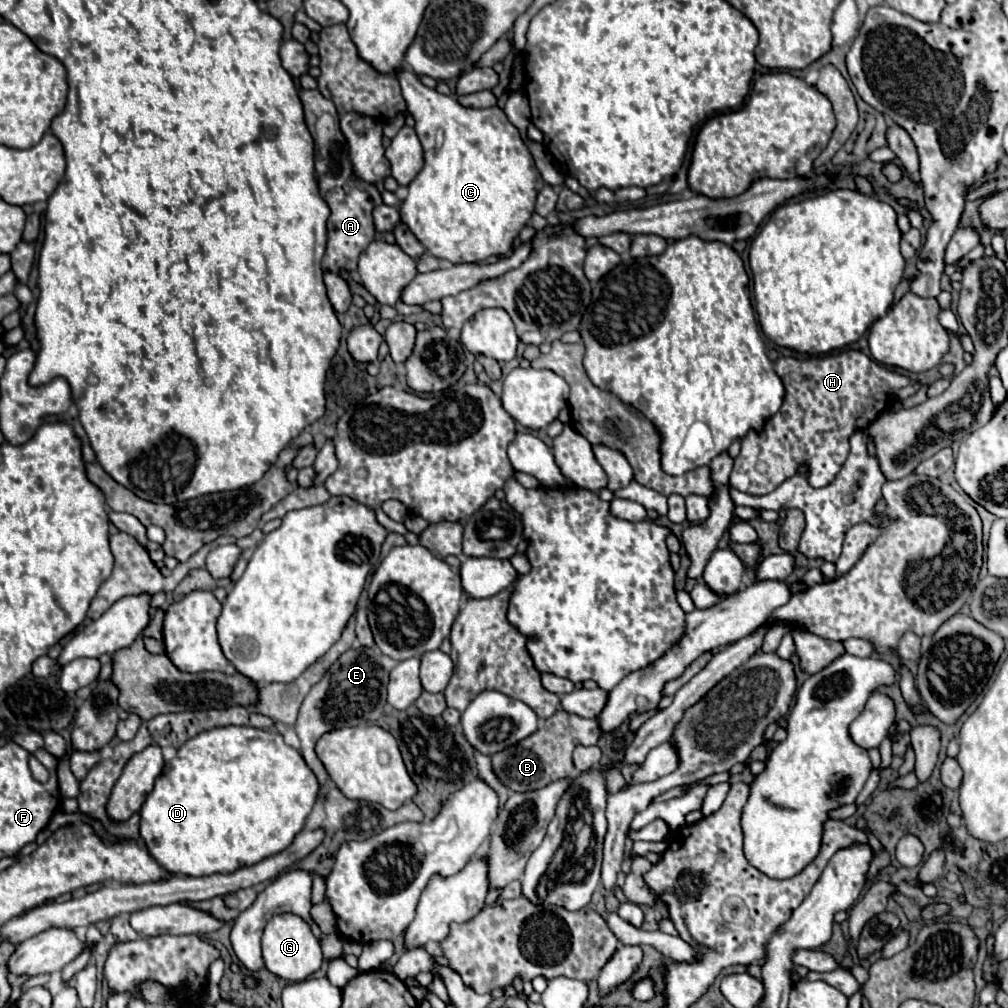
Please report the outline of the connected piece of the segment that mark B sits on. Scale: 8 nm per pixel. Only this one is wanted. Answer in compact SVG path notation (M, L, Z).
M557 710L553 716L539 720L539 730L535 734L527 736L519 744L511 744L509 748L493 754L491 766L497 778L503 780L507 788L515 792L529 792L529 790L543 788L557 778L577 776L577 770L573 768L573 760L571 760L573 748L577 744L593 746L597 744L597 740L599 740L599 728L597 728L595 718L585 720L585 718Z

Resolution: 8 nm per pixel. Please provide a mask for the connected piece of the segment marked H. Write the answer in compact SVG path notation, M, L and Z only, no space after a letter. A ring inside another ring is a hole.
M843 349L834 354L822 356L808 356L794 358L782 356L775 362L775 372L779 374L783 386L785 386L785 398L783 406L777 414L765 420L761 432L751 430L743 442L741 452L735 458L729 486L737 488L747 494L769 494L773 488L781 486L787 478L795 476L799 468L807 466L807 482L813 488L821 488L837 476L841 470L847 454L849 454L849 436L857 432L857 428L867 428L881 412L885 412L891 404L891 392L897 388L903 388L909 384L907 376L889 372L885 366L877 364L862 351Z

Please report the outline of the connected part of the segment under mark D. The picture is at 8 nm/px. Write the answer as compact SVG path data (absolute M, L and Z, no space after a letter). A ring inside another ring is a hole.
M225 726L225 728L213 728L197 734L195 738L187 740L175 754L173 760L165 764L165 770L155 780L155 788L147 796L145 804L141 806L141 838L149 850L149 854L171 874L185 874L185 876L207 876L207 874L225 874L235 872L237 868L253 866L269 856L275 856L289 848L289 844L295 840L295 836L305 828L305 820L319 796L319 780L313 774L313 770L303 760L301 752L291 748L283 736L277 730L259 730L251 726Z

